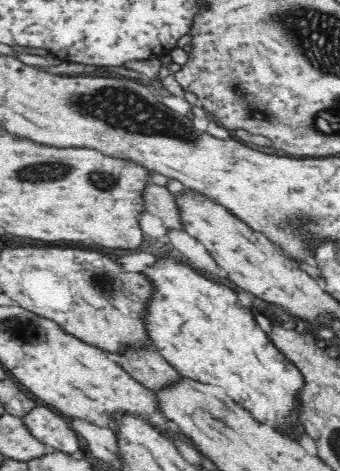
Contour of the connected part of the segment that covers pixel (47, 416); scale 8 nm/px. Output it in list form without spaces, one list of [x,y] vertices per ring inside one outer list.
[[[36,406],[23,418],[26,426],[49,449],[78,455],[80,442],[76,431],[60,416],[44,406]]]

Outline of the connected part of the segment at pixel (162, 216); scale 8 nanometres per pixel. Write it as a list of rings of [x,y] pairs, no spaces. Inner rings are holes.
[[[155,183],[148,184],[146,192],[144,192],[144,200],[146,200],[148,212],[160,219],[166,232],[183,229],[178,199],[166,187],[158,186]]]

